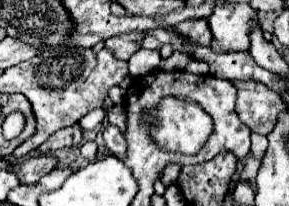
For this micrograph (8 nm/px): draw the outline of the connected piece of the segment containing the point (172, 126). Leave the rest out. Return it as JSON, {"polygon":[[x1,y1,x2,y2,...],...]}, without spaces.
{"polygon":[[164,98,154,116,156,126,152,128,152,138,172,152,196,154,212,130,212,118,208,118,206,112,202,112,196,104,176,98]]}

